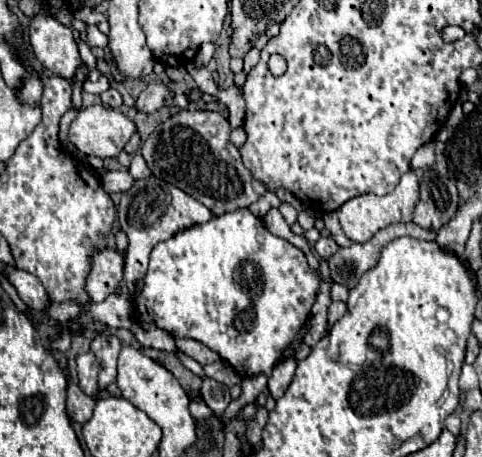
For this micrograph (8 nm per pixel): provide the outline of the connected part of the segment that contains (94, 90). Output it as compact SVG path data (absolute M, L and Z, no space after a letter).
M101 76L95 83L86 80L83 84L83 90L94 95L100 95L102 92L110 88L109 80L107 77Z

